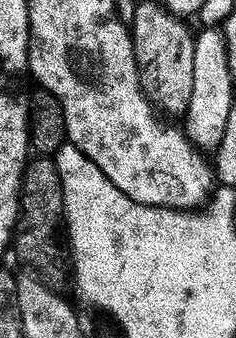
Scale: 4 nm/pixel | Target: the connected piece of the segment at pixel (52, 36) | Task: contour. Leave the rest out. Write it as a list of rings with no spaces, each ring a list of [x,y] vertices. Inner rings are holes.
[[[127,25],[121,29],[121,33],[29,33],[28,65],[27,71],[30,78],[33,77],[49,94],[57,97],[58,103],[56,102],[56,104],[61,110],[61,121],[63,129],[65,125],[68,142],[79,147],[111,179],[111,183],[114,183],[115,187],[123,191],[128,198],[144,205],[167,206],[172,209],[186,211],[196,210],[208,202],[215,187],[215,175],[210,164],[208,162],[207,164],[203,163],[199,157],[201,156],[200,152],[196,149],[196,146],[190,144],[184,132],[177,131],[177,133],[173,133],[162,127],[148,100],[137,97],[137,92],[141,90],[140,73],[137,70],[137,60],[134,57],[132,34]]]

